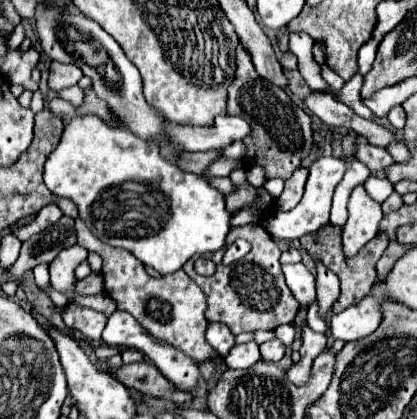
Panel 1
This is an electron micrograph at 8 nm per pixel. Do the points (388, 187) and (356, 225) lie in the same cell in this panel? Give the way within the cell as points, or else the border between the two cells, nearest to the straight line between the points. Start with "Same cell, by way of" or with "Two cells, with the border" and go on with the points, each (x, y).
Two cells, with the border (363, 185), (370, 198), (372, 198), (372, 200), (375, 200), (376, 202), (378, 202), (378, 204), (381, 205)

